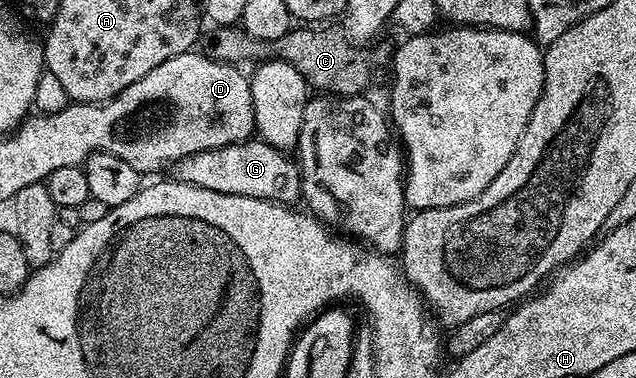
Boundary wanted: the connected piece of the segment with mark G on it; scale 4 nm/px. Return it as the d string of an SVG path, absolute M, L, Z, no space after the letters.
M250 138L240 144L228 144L215 150L191 154L172 165L171 176L179 184L194 184L203 190L215 190L219 194L275 200L286 206L302 199L298 161L288 151L281 151L260 138Z

